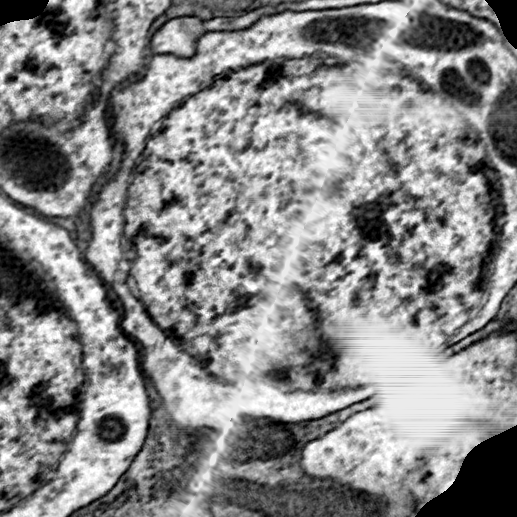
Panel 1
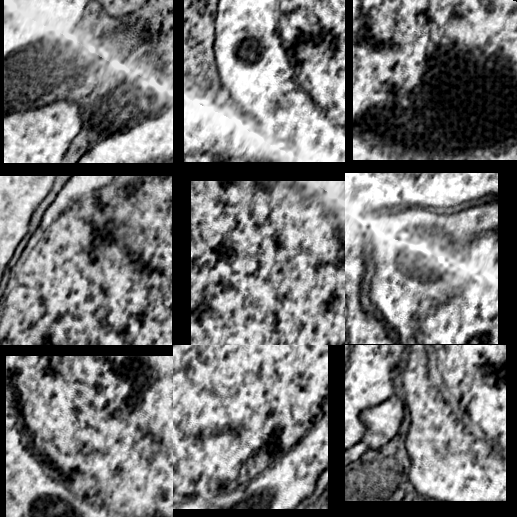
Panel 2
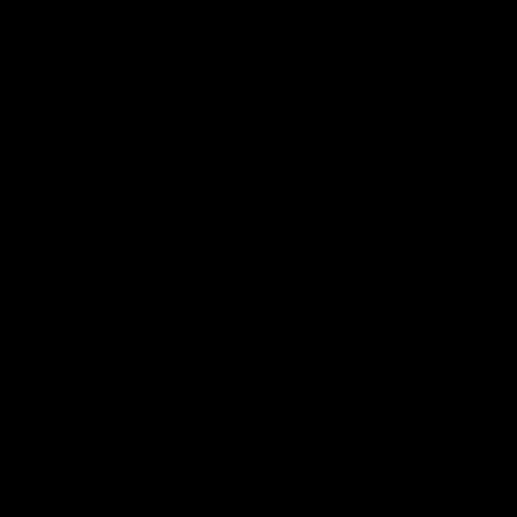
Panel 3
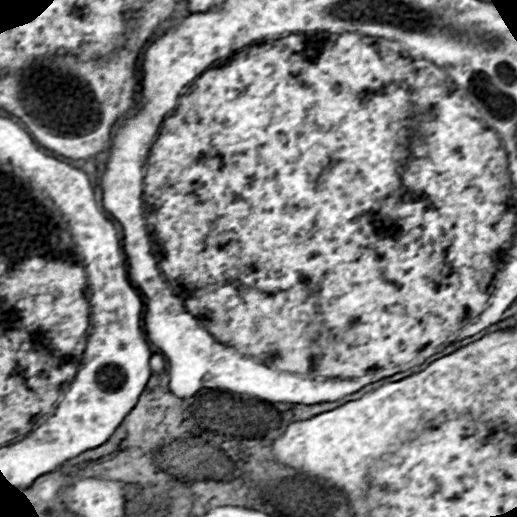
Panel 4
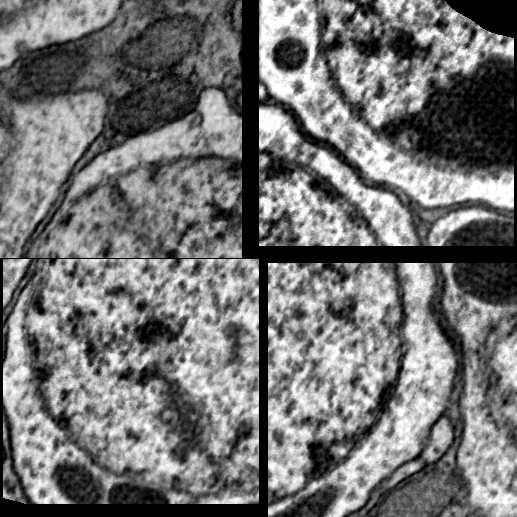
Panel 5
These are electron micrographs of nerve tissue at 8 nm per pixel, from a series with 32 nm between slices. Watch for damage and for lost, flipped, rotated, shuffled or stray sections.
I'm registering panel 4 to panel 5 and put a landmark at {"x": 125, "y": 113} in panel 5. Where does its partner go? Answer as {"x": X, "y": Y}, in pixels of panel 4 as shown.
{"x": 262, "y": 423}

